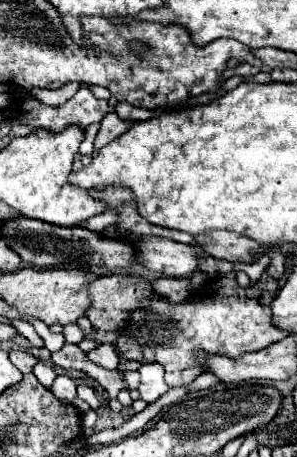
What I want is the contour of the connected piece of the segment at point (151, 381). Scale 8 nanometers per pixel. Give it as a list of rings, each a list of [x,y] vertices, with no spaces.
[[[144,363],[140,369],[140,397],[146,403],[154,403],[158,397],[162,397],[168,391],[168,385],[164,381],[164,369],[158,363]]]

